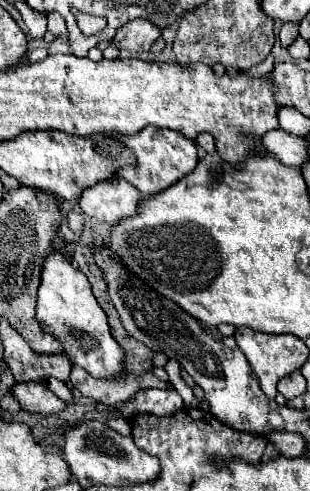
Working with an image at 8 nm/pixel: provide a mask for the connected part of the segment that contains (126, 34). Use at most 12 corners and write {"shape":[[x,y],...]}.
{"shape":[[149,19],[117,29],[113,43],[131,53],[147,53],[161,37]]}

